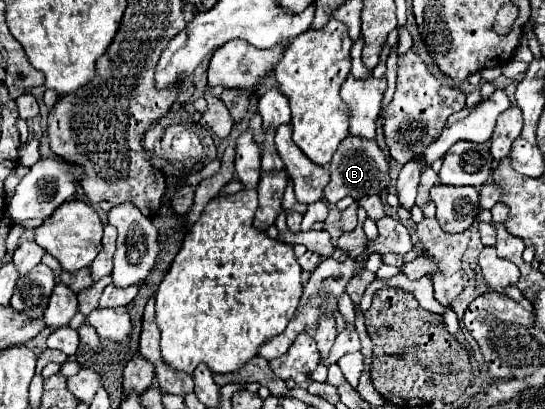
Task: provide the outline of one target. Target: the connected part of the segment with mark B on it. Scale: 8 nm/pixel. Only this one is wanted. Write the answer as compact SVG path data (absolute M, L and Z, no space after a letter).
M347 136L337 152L333 154L333 160L329 162L329 172L331 172L331 182L325 188L325 200L329 204L337 204L341 198L345 196L353 196L355 200L363 198L363 196L371 196L371 194L381 194L383 188L389 186L391 178L389 178L389 164L385 160L383 150L379 148L379 144L375 140L365 140L365 138L355 138L355 136Z

